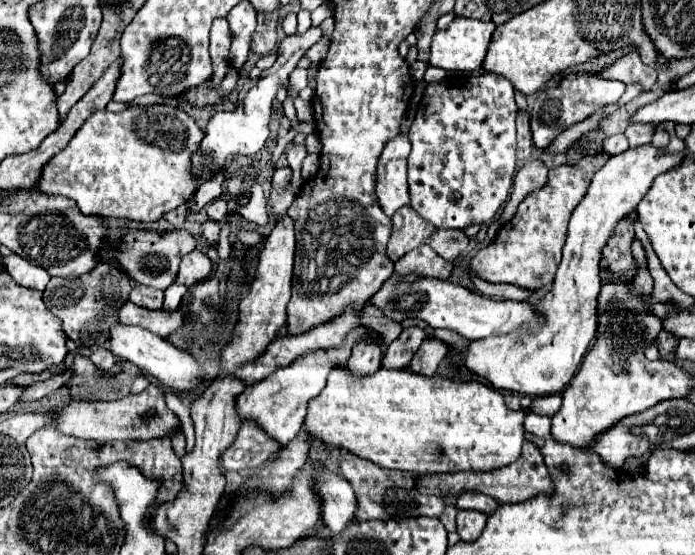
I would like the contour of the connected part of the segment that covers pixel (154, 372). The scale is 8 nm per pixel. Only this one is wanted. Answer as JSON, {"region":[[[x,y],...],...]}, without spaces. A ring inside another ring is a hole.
{"region":[[[122,323],[112,325],[110,327],[110,351],[114,355],[134,363],[144,375],[158,377],[164,387],[174,389],[174,391],[188,391],[188,389],[196,387],[196,383],[202,375],[198,363],[192,359],[190,353],[174,347],[166,339],[162,339],[146,329],[138,329],[136,325],[122,325]]]}

